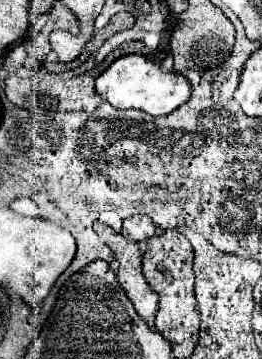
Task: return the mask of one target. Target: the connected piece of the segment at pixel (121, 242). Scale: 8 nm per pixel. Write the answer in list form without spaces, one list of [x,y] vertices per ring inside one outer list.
[[[96,222],[94,224],[96,234],[100,240],[110,246],[114,252],[114,258],[120,262],[118,268],[118,282],[124,288],[126,296],[132,300],[136,312],[142,320],[152,320],[158,312],[158,294],[148,286],[144,274],[142,274],[142,256],[138,250],[138,244],[132,244],[106,224]]]

